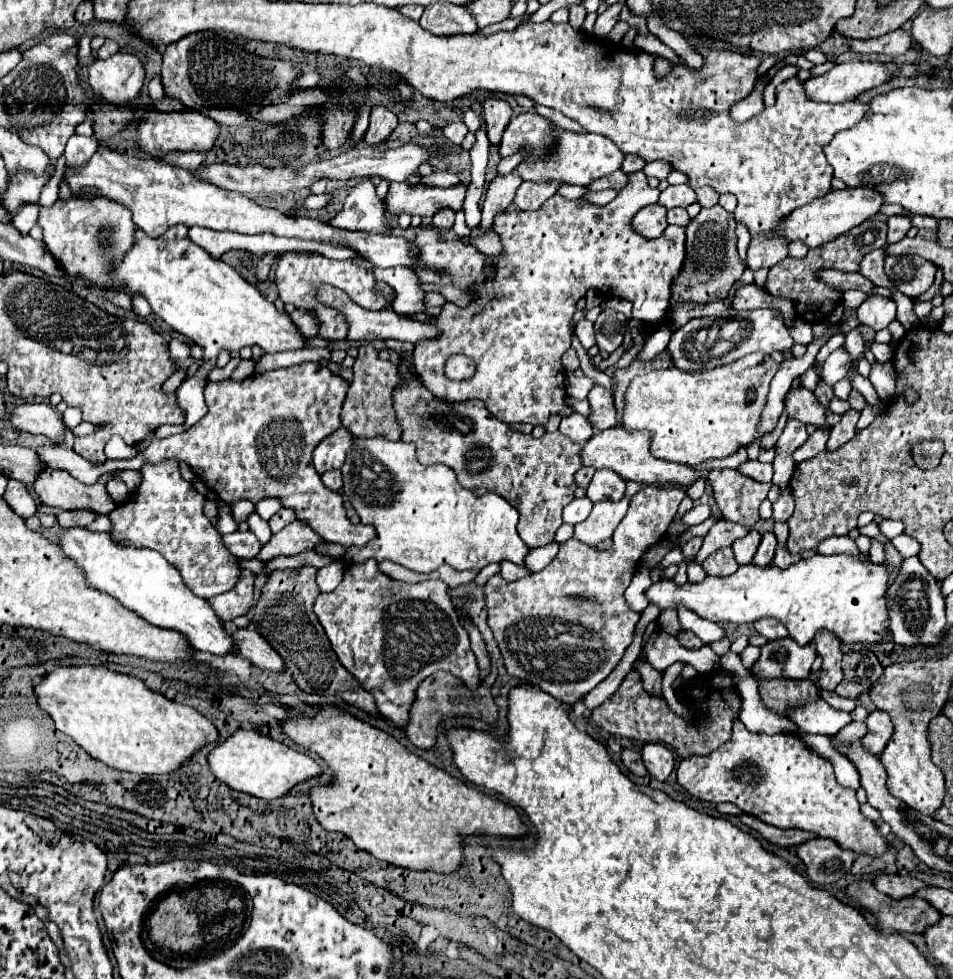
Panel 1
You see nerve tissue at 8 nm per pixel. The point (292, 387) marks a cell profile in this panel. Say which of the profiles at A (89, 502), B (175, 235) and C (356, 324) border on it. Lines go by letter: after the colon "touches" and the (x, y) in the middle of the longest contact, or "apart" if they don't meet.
A: touches (74, 476)
B: touches (206, 405)
C: apart

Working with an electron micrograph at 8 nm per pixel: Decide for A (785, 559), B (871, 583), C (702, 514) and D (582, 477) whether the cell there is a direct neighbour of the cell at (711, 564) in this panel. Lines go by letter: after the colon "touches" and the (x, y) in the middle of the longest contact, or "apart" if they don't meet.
A: apart
B: touches (723, 576)
C: apart
D: apart

